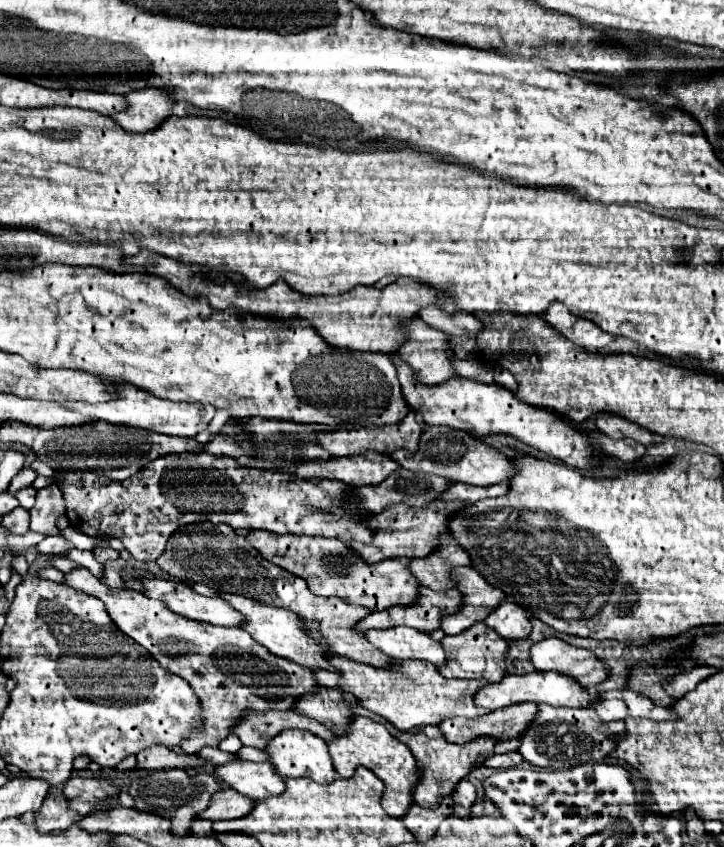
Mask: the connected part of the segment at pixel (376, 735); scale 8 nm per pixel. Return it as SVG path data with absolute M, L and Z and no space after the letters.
M354 715L352 721L346 725L346 733L336 735L328 743L328 751L332 757L334 769L340 777L350 777L358 765L364 765L374 775L378 775L378 779L382 779L382 783L386 783L380 801L382 801L382 809L388 815L398 817L398 815L402 815L402 811L406 811L406 803L412 803L410 787L414 785L414 779L418 779L414 757L410 755L410 749L404 743L400 743L398 739L394 739L382 723L376 723L370 717Z

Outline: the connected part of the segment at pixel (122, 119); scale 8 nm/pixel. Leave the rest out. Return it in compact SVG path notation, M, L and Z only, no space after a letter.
M136 89L124 95L128 107L120 113L112 115L112 119L126 131L146 133L158 127L158 123L170 115L170 107L174 101L162 89Z

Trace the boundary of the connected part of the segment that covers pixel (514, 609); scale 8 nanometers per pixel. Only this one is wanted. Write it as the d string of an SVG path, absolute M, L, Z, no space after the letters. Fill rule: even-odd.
M502 601L494 613L490 613L484 623L490 625L498 635L502 637L528 637L530 633L530 621L528 621L528 611L524 611L520 605L510 603L510 601Z

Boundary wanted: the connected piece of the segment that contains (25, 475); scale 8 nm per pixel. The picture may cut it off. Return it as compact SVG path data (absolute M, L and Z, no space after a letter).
M22 445L22 454L25 457L24 469L12 479L12 483L10 483L10 487L8 487L8 493L10 493L10 495L16 495L16 491L20 491L20 489L24 489L24 487L30 487L32 481L36 479L36 473L34 473L31 468L31 463L32 460L35 459L35 456L24 451L24 445Z

